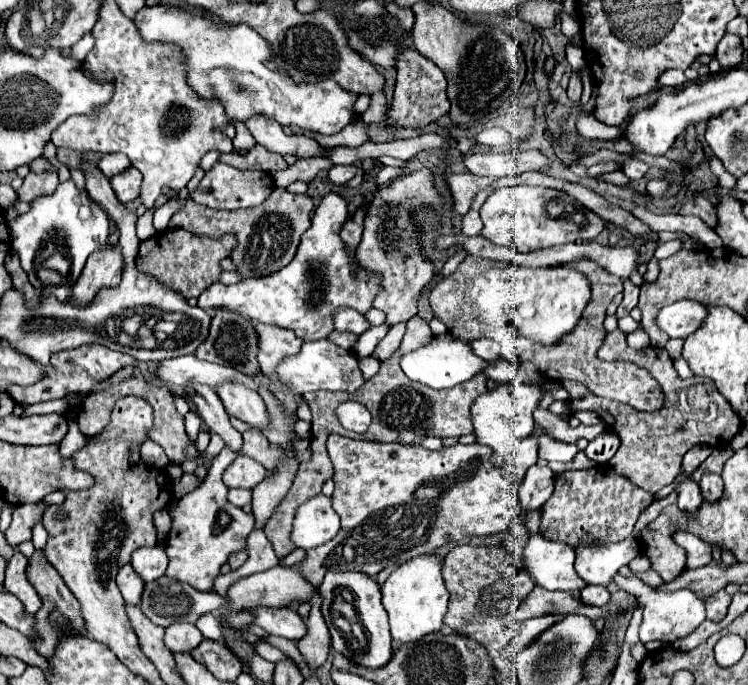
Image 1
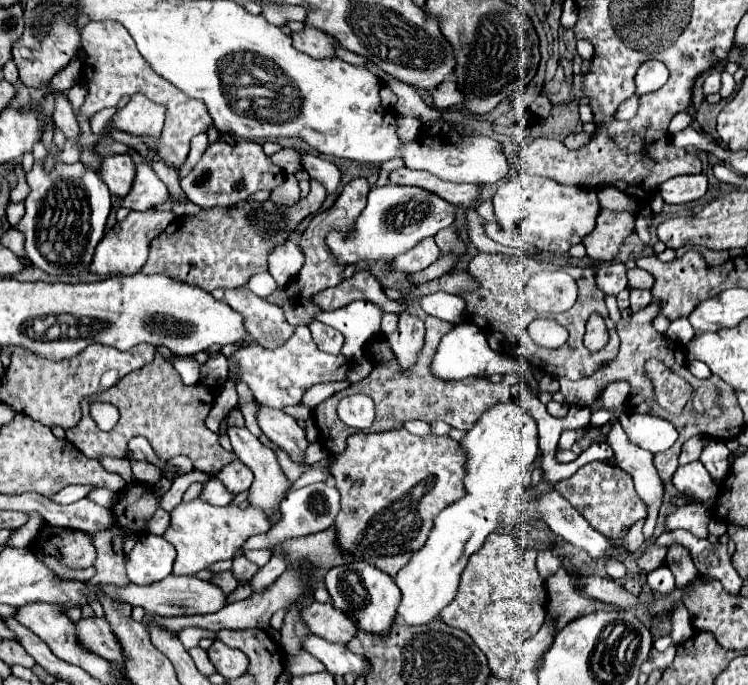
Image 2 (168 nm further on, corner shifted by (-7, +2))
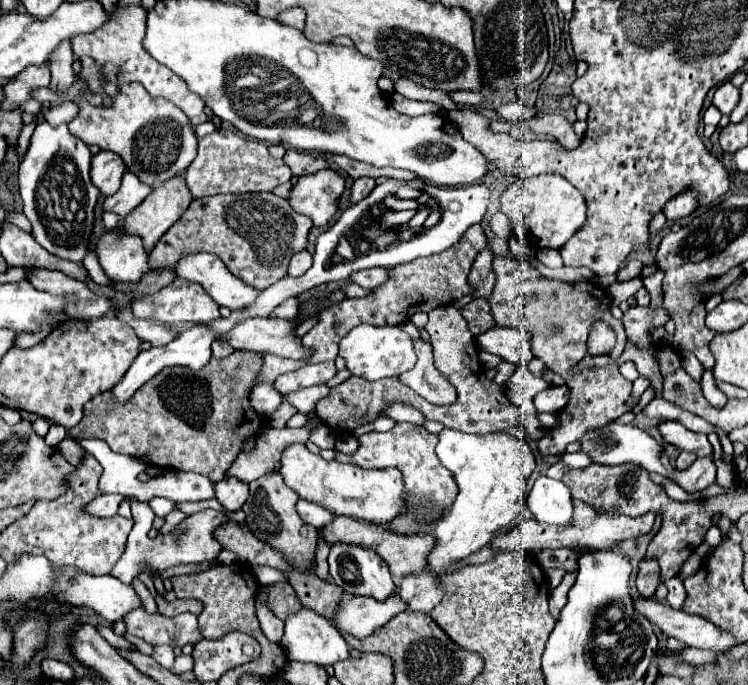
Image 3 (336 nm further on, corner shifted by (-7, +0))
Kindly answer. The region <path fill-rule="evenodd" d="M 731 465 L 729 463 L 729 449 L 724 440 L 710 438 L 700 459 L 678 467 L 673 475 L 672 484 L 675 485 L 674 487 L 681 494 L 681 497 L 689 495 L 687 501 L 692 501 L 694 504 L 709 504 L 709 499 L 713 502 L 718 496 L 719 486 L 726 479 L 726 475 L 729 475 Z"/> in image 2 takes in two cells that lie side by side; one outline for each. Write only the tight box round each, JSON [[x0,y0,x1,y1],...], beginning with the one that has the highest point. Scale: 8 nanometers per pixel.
[[698,438,732,486],[672,460,720,504]]

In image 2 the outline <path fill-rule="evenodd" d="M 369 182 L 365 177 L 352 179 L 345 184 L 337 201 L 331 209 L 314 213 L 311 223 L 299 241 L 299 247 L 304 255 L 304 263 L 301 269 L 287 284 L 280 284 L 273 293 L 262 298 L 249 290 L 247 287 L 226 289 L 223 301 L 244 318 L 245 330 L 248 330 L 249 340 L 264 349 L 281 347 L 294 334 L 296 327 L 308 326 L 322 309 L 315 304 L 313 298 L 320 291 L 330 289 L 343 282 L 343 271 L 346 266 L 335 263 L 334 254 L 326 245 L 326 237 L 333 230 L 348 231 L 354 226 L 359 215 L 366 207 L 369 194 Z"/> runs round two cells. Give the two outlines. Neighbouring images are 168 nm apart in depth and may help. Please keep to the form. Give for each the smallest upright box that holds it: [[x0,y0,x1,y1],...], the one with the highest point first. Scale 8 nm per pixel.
[[264,177,370,328],[222,287,296,349]]

